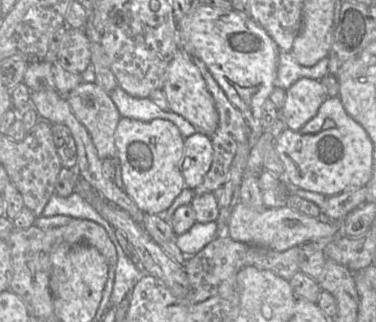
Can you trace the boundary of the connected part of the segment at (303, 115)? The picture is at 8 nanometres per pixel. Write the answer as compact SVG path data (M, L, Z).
M303 77L286 89L285 103L279 118L292 130L301 129L330 97L319 80Z

